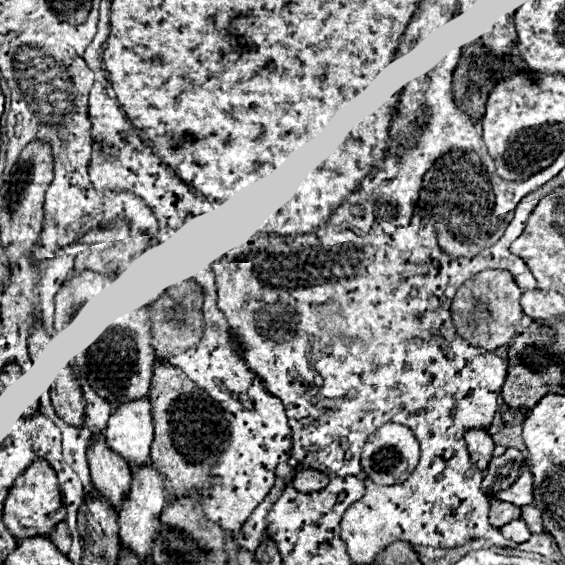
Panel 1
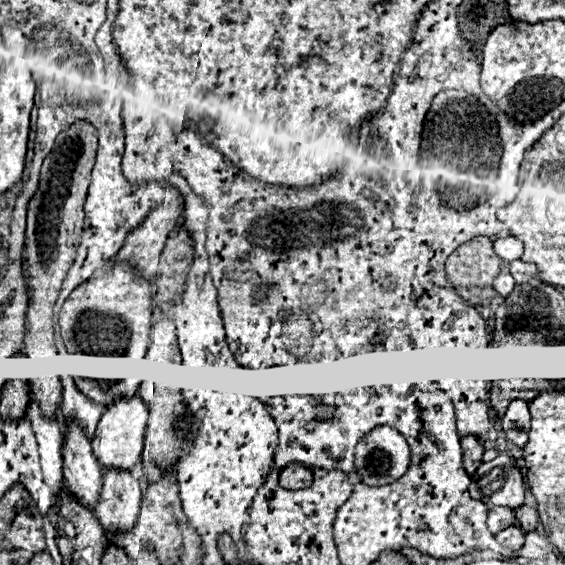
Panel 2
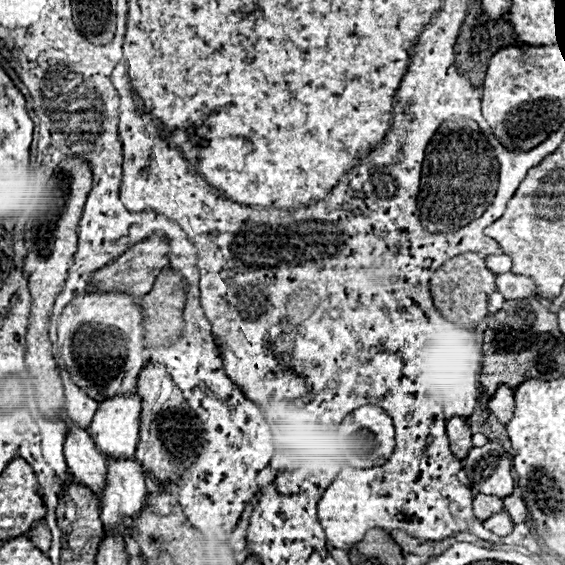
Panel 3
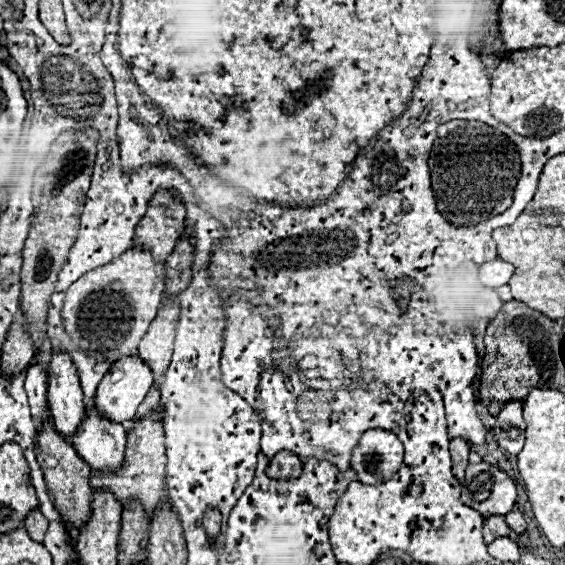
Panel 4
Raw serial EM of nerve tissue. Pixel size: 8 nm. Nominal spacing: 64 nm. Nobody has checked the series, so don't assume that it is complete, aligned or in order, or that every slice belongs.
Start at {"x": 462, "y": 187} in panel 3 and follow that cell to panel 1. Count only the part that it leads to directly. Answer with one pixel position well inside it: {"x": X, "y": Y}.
{"x": 456, "y": 204}

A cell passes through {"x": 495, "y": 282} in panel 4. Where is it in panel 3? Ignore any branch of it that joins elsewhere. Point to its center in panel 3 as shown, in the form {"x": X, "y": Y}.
{"x": 499, "y": 263}

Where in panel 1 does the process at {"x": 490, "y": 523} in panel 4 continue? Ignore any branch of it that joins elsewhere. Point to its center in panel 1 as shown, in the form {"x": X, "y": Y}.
{"x": 501, "y": 513}

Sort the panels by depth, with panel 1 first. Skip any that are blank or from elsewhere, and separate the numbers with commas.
1, 3, 2, 4

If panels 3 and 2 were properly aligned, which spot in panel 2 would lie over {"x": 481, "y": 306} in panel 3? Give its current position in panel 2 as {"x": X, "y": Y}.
{"x": 494, "y": 292}

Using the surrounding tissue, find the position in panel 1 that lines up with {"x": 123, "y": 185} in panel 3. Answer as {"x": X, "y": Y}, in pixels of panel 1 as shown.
{"x": 92, "y": 159}

